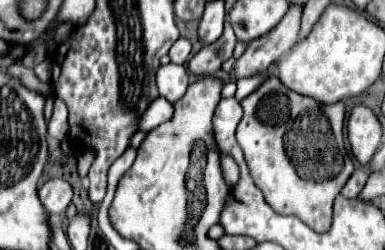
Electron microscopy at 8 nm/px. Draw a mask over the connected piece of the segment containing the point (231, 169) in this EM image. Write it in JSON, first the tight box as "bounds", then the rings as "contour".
{"bounds":[219,153,239,187],"contour":[[[219,153],[219,159],[221,159],[223,177],[225,177],[227,185],[233,187],[233,185],[237,183],[237,177],[239,177],[239,167],[237,167],[237,163],[235,163],[229,155],[225,155],[225,153]]]}

